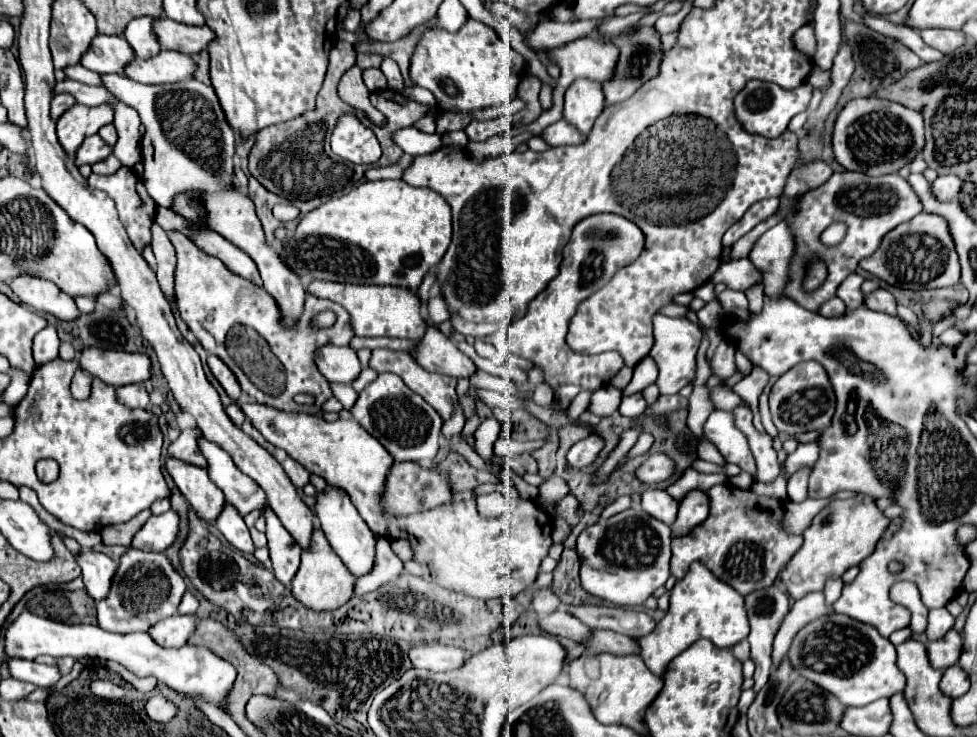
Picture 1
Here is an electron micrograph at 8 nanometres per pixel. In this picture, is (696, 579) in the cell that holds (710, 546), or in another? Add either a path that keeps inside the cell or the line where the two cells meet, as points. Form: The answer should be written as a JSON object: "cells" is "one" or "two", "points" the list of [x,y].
{"cells":"two","points":[[677,581],[681,581],[687,575],[692,563],[701,563],[722,583],[734,588],[734,591],[739,592],[741,596],[745,597]]}

